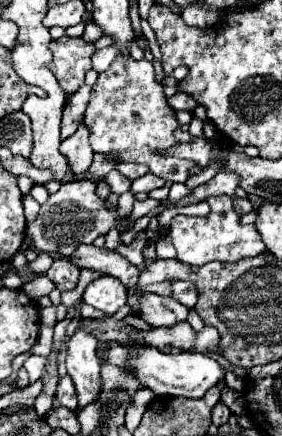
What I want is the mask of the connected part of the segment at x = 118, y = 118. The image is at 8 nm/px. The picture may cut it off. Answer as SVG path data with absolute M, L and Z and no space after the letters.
M118 56L108 70L98 74L92 86L92 98L88 102L84 122L90 130L90 144L94 152L112 156L116 162L136 162L150 168L158 178L170 182L186 182L190 178L190 160L164 156L164 152L176 146L174 132L180 128L176 112L168 106L162 84L156 80L154 66L146 58L124 60Z

